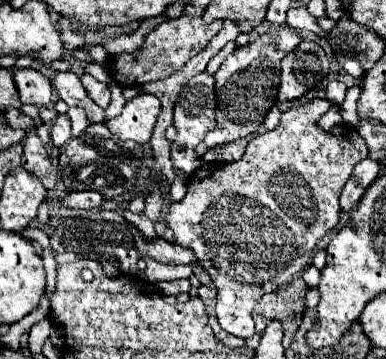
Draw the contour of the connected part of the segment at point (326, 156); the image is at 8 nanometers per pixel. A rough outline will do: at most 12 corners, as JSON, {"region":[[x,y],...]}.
{"region":[[282,113],[240,161],[192,173],[174,243],[216,285],[220,327],[306,269],[368,157]]}

